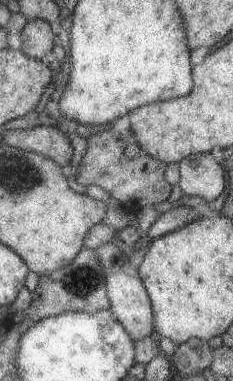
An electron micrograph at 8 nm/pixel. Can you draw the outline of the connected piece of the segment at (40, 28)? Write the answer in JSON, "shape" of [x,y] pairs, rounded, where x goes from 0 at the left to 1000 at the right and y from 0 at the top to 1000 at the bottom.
{"shape":[[[124,50],[90,76],[94,139],[116,150],[185,157],[185,144],[206,134],[240,134],[223,113],[223,84],[215,68],[167,50]]]}

